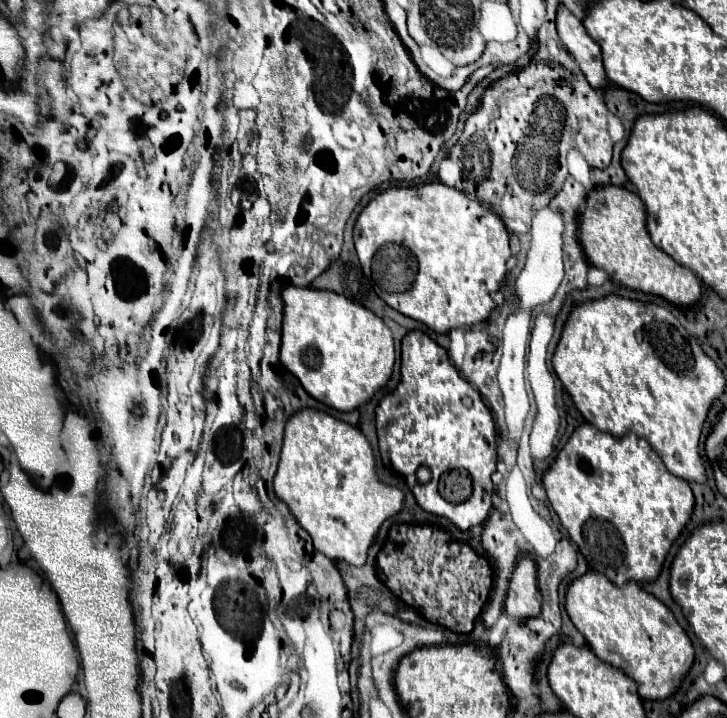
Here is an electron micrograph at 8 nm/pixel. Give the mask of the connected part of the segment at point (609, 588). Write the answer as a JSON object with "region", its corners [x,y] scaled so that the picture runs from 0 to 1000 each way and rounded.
{"region":[[[809,795],[803,804],[790,806],[781,815],[776,845],[779,845],[779,854],[787,862],[790,873],[803,884],[812,904],[834,923],[850,926],[858,937],[864,937],[878,951],[878,968],[883,974],[922,971],[955,921],[955,901],[952,901],[944,879],[927,862],[924,851],[911,837],[905,837],[900,829],[889,826],[872,809],[864,809],[858,818],[847,818],[845,812],[831,806],[831,801],[825,801],[820,795]]]}

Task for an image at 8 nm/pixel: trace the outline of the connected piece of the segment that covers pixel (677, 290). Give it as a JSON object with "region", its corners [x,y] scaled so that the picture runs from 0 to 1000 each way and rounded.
{"region":[[[847,258],[814,263],[798,291],[795,311],[795,333],[809,366],[831,375],[842,391],[883,408],[908,411],[935,428],[963,419],[966,405],[960,386],[897,338],[889,322],[889,294],[875,269]]]}

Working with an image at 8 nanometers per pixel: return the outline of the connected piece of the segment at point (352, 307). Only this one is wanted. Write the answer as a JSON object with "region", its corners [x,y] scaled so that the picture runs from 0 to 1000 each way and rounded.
{"region":[[[396,397],[388,403],[388,419],[391,444],[385,506],[413,531],[426,553],[465,572],[487,572],[492,564],[503,561],[525,536],[531,536],[542,511],[542,472],[523,442],[517,442],[509,430],[476,416],[473,411],[429,400]]]}

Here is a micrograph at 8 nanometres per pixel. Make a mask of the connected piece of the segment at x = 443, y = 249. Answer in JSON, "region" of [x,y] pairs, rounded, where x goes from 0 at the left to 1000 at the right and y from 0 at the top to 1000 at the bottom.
{"region":[[[608,255],[572,258],[561,263],[534,263],[517,272],[501,288],[490,308],[487,338],[498,369],[509,369],[517,350],[534,338],[553,341],[572,358],[575,380],[569,400],[558,408],[536,411],[531,422],[553,439],[580,447],[600,464],[613,464],[624,455],[652,455],[671,444],[674,433],[682,428],[677,411],[688,403],[688,391],[696,383],[696,364],[704,355],[699,341],[699,325],[691,305],[674,288],[646,280],[630,263],[619,263]]]}

